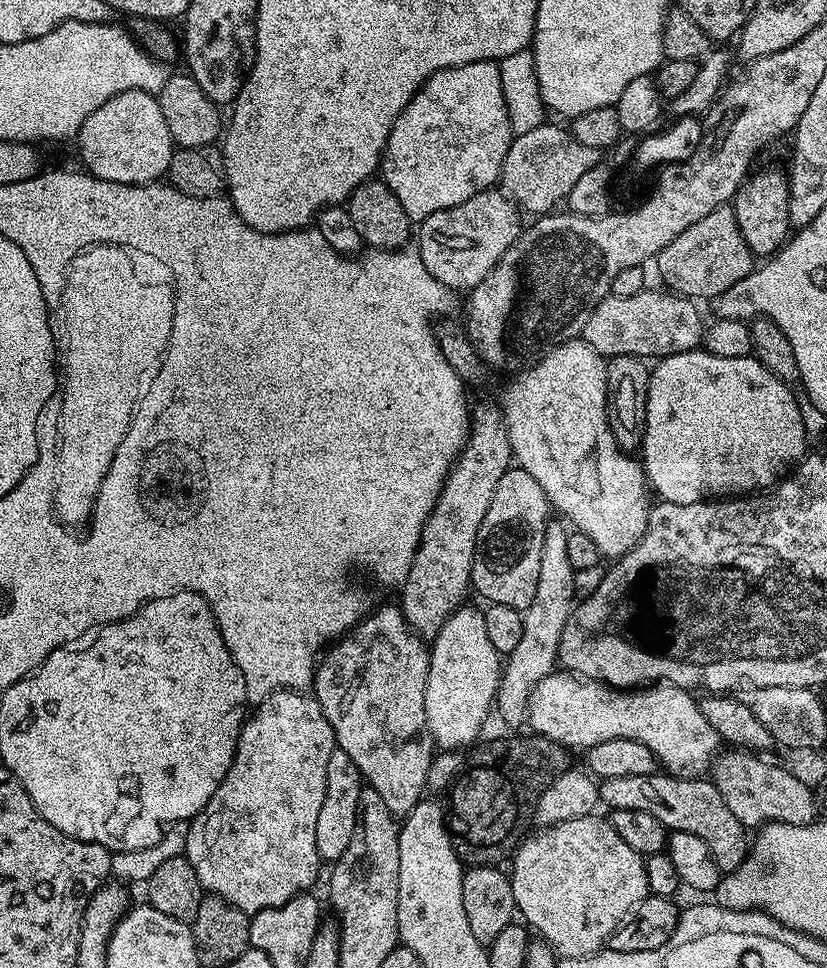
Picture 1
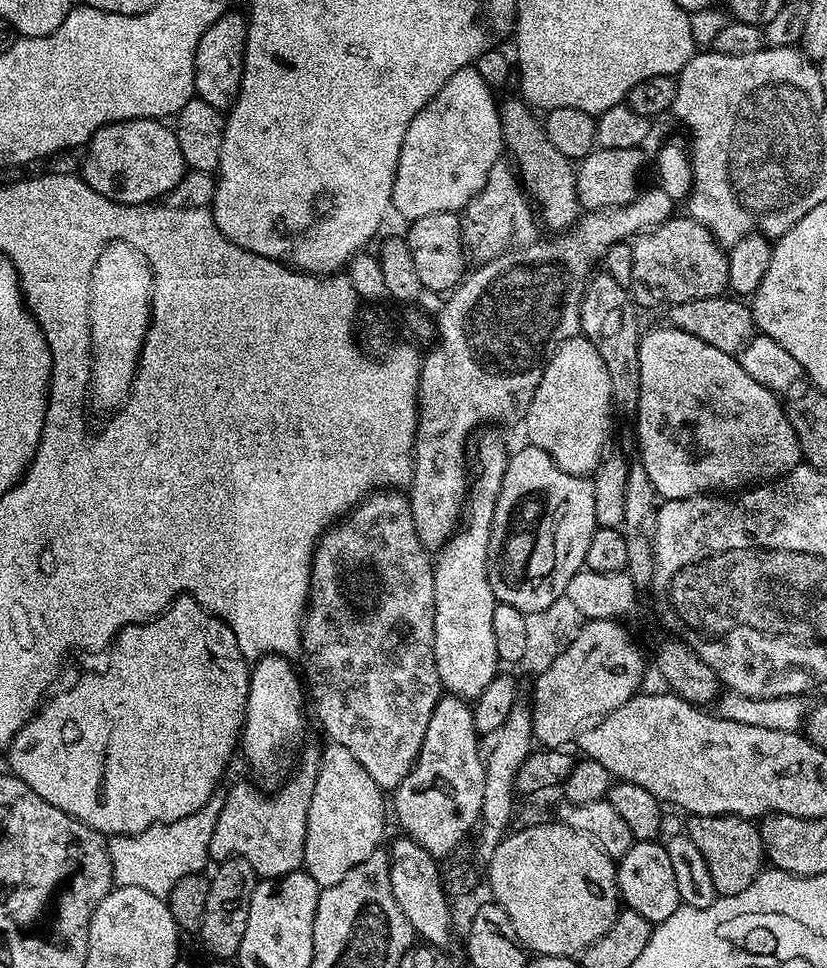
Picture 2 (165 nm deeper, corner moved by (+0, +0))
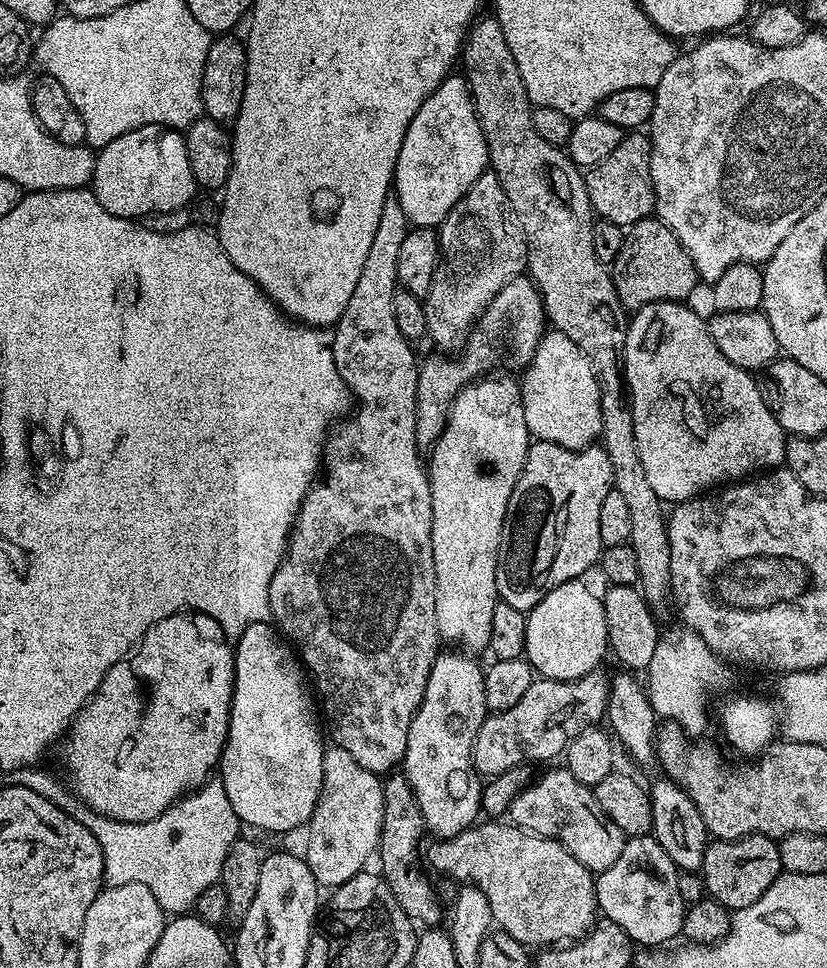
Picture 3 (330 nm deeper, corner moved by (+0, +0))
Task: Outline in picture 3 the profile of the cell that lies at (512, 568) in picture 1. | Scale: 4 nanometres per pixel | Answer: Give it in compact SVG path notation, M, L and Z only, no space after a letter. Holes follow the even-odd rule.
M536 440L528 449L524 470L512 491L502 526L496 563L497 597L514 606L514 610L527 614L546 598L546 594L550 594L550 590L562 586L562 582L581 579L584 571L596 566L602 556L598 514L606 494L613 488L612 462L603 446L577 450L563 448L549 440Z

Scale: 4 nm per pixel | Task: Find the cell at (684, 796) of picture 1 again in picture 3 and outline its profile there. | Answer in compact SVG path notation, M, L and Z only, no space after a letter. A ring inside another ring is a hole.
M746 836L741 840L716 840L704 852L702 881L705 893L727 910L754 906L779 878L780 846L771 836Z

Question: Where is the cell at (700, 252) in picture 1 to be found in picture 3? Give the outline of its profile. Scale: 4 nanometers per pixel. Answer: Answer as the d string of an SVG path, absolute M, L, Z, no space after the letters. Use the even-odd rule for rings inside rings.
M658 218L639 220L624 233L622 250L610 265L612 284L625 310L639 310L659 300L687 301L698 285L696 267L682 242Z

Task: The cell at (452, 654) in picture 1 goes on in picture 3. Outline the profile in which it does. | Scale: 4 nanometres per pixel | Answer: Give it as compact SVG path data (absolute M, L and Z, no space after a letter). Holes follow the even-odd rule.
M488 376L473 379L465 383L464 389L457 394L451 408L448 410L448 417L444 422L444 428L440 431L436 443L431 445L432 464L430 460L430 479L432 481L432 545L434 546L434 574L436 575L436 613L438 614L438 626L441 637L445 641L462 640L474 648L487 649L490 642L490 621L494 619L494 606L498 602L496 595L496 563L498 562L498 550L502 538L502 526L506 518L508 503L512 497L514 486L524 470L524 463L528 458L530 447L530 433L526 426L524 417L524 403L522 402L522 387L519 379L511 380L508 376Z

